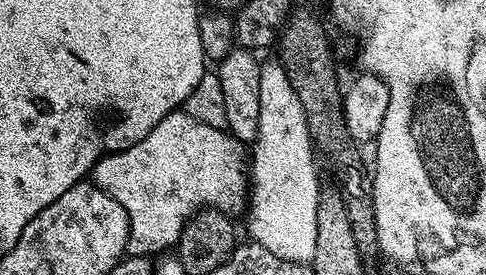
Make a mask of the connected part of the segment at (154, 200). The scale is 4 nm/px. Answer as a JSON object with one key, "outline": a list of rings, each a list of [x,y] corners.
{"outline":[[[176,108],[165,116],[165,120],[161,120],[161,124],[157,124],[157,128],[153,128],[153,132],[149,132],[149,136],[145,136],[145,140],[137,140],[137,144],[133,144],[129,148],[125,148],[124,150],[118,150],[115,154],[104,153],[103,157],[99,159],[95,164],[95,169],[93,171],[93,182],[94,185],[102,188],[109,196],[113,196],[113,200],[117,200],[117,204],[121,204],[121,208],[125,208],[125,212],[129,216],[129,224],[131,225],[131,231],[129,232],[129,240],[127,241],[127,254],[132,258],[147,258],[148,256],[152,256],[151,254],[159,254],[162,255],[164,252],[162,250],[167,250],[176,245],[178,243],[179,237],[181,236],[181,232],[185,228],[185,224],[190,220],[191,215],[195,213],[197,210],[201,210],[204,208],[214,208],[216,210],[221,210],[224,212],[232,212],[231,210],[239,210],[242,211],[244,209],[245,203],[249,198],[249,154],[245,149],[244,143],[240,142],[238,139],[234,137],[234,135],[228,133],[227,130],[218,130],[217,128],[213,128],[209,124],[201,124],[201,120],[193,120],[193,116],[189,116],[186,110],[182,108]]]}

